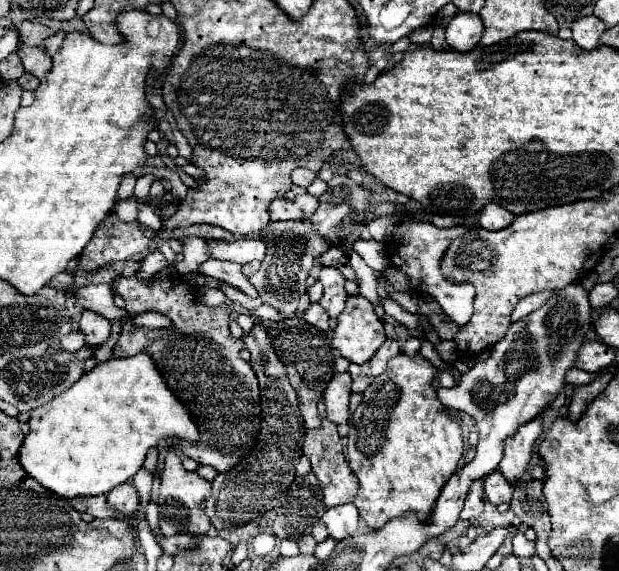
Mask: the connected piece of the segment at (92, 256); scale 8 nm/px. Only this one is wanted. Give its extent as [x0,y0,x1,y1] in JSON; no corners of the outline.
[80,214,158,270]

